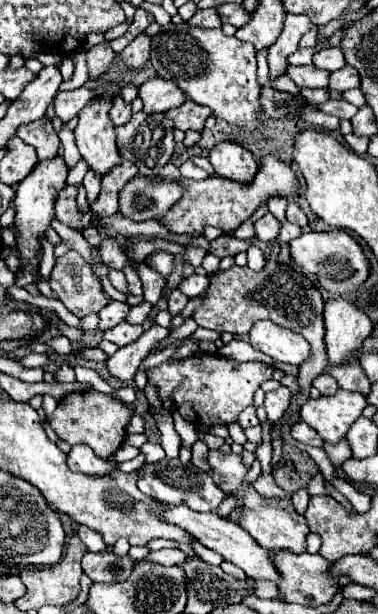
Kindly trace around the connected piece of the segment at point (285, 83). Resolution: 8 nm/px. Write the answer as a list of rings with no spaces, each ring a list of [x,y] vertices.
[[[278,77],[278,81],[270,81],[270,85],[278,91],[284,91],[284,93],[290,93],[292,97],[298,97],[298,87],[294,85],[294,81],[290,77]]]

